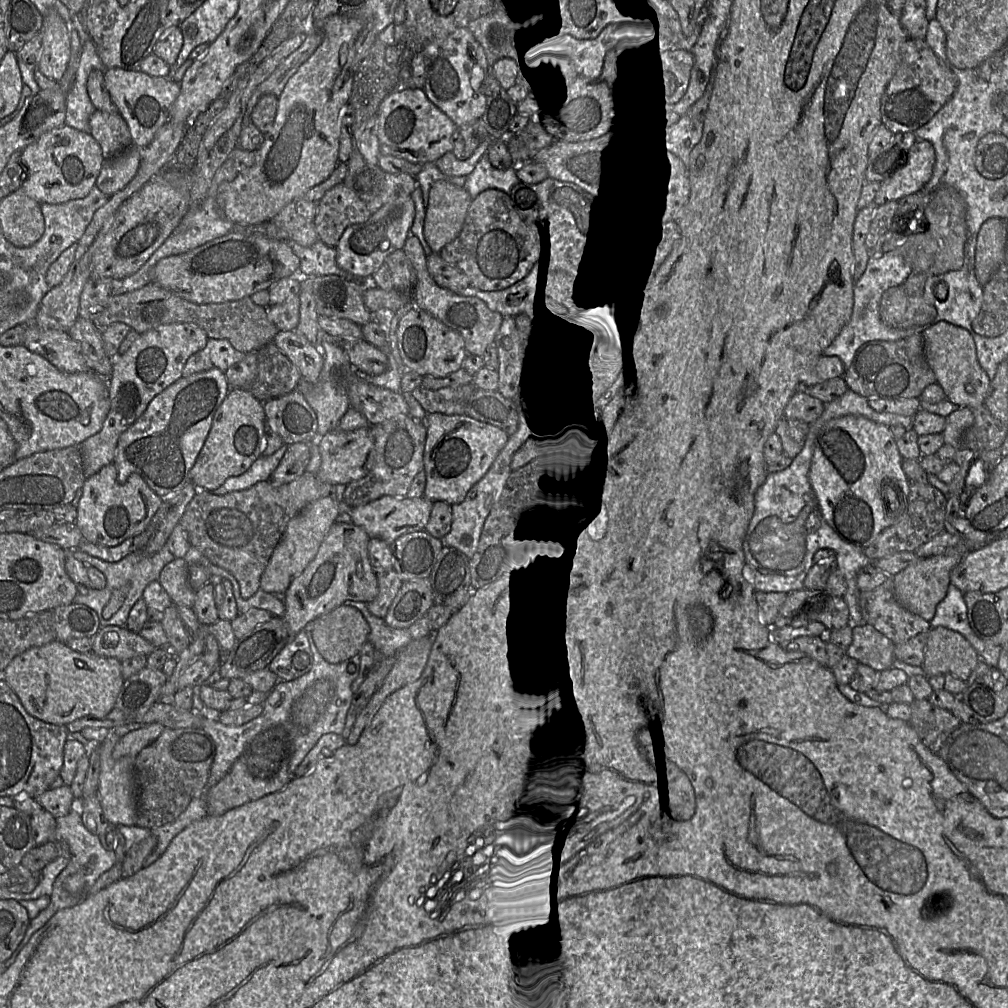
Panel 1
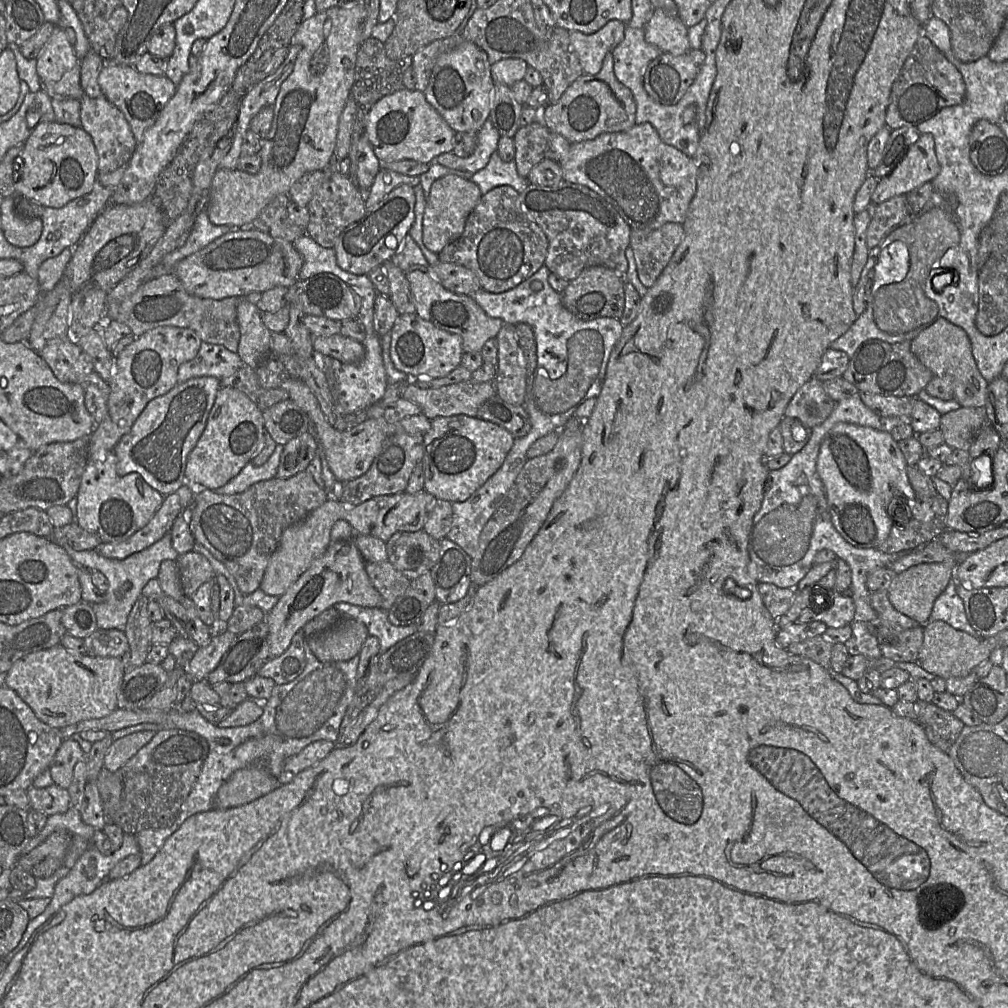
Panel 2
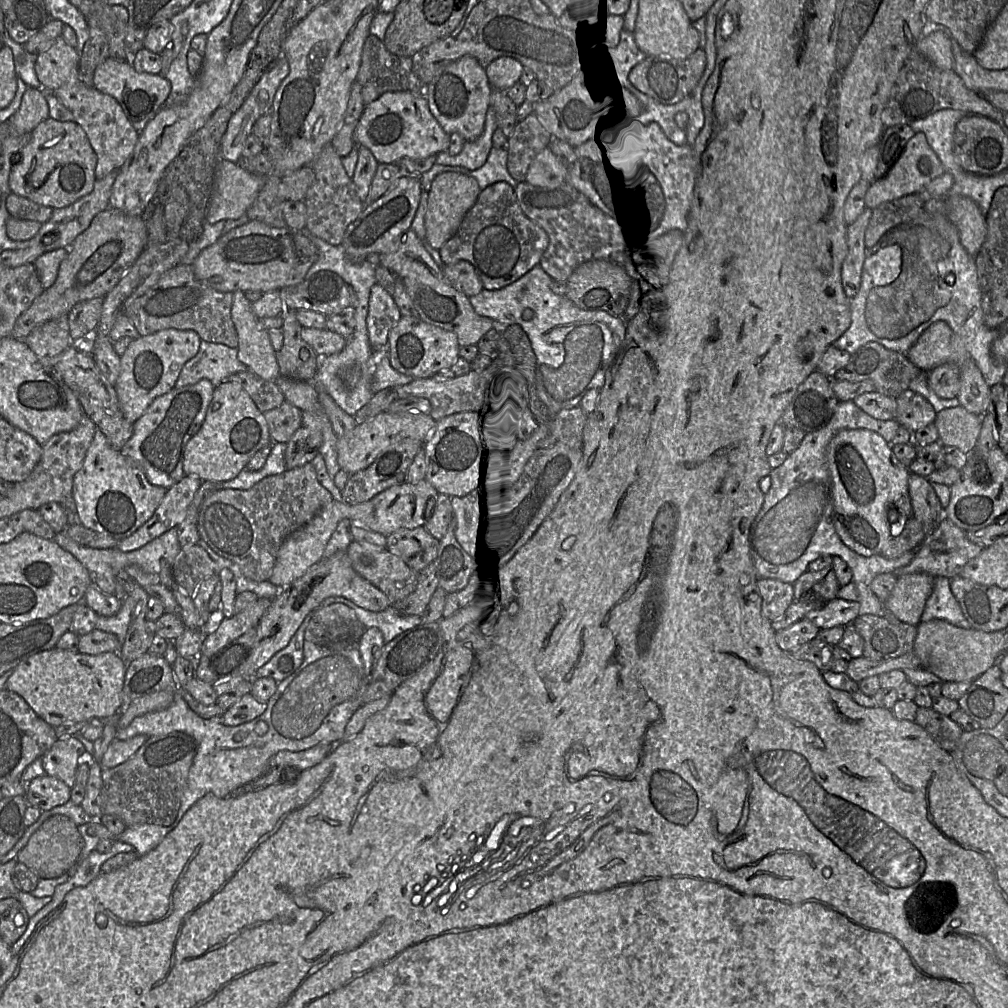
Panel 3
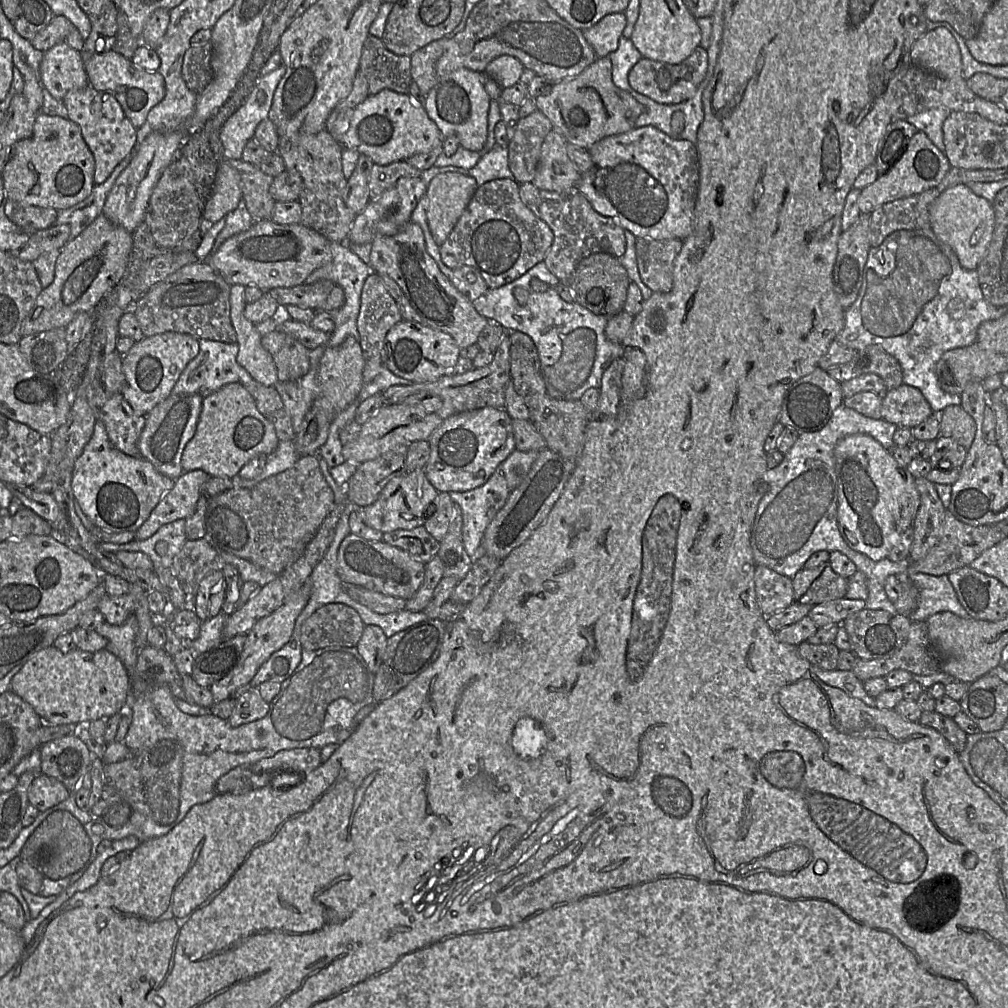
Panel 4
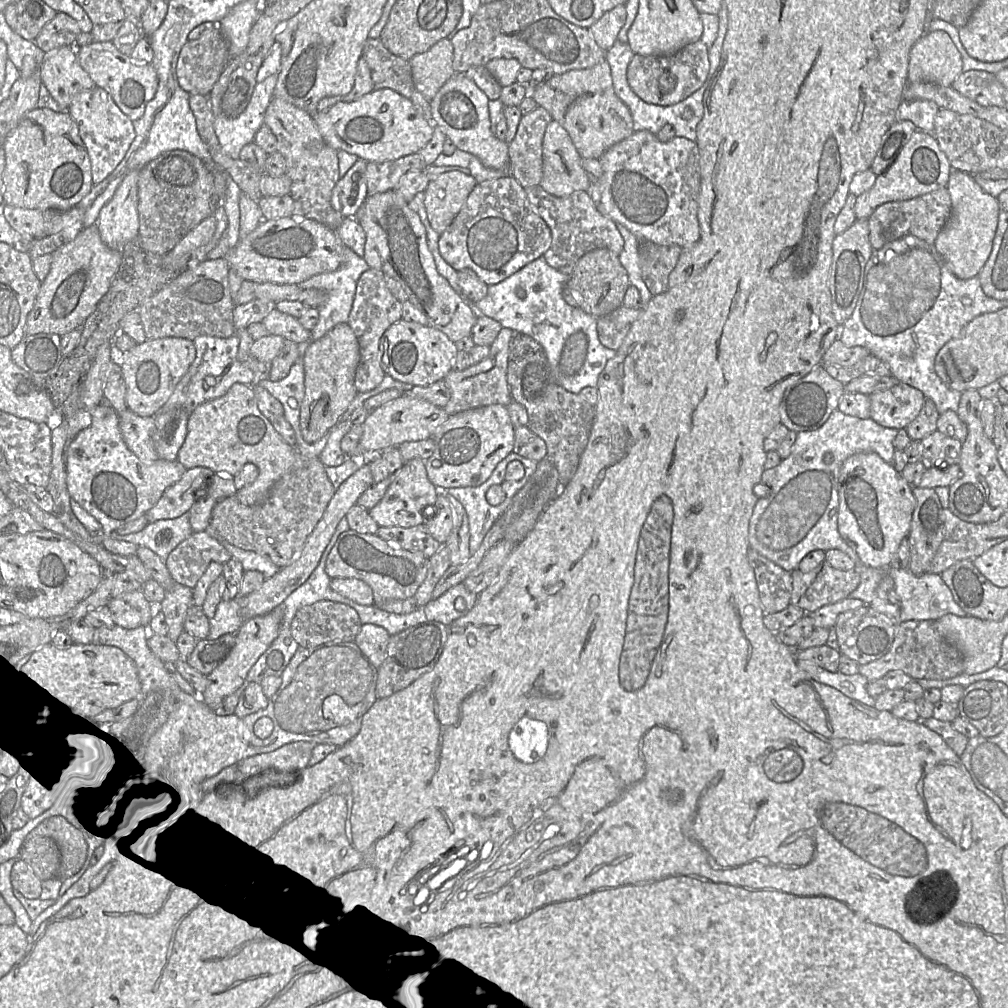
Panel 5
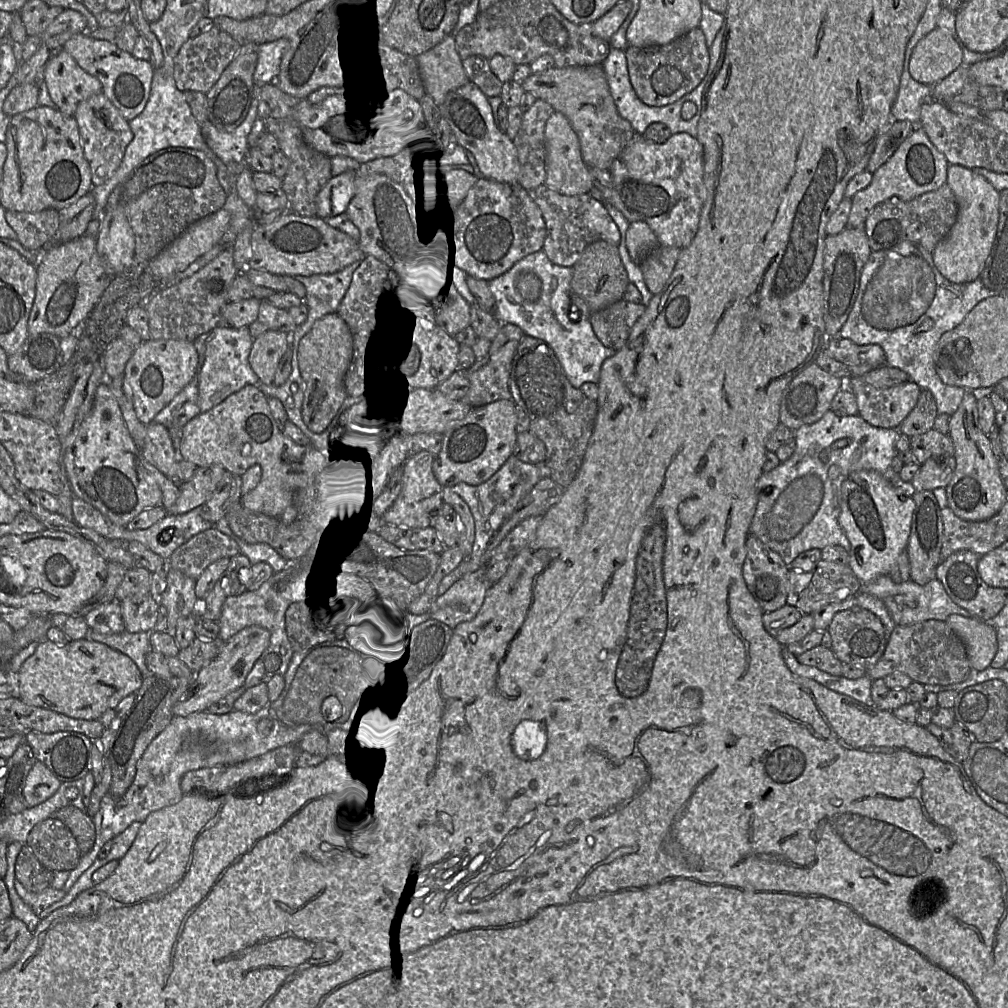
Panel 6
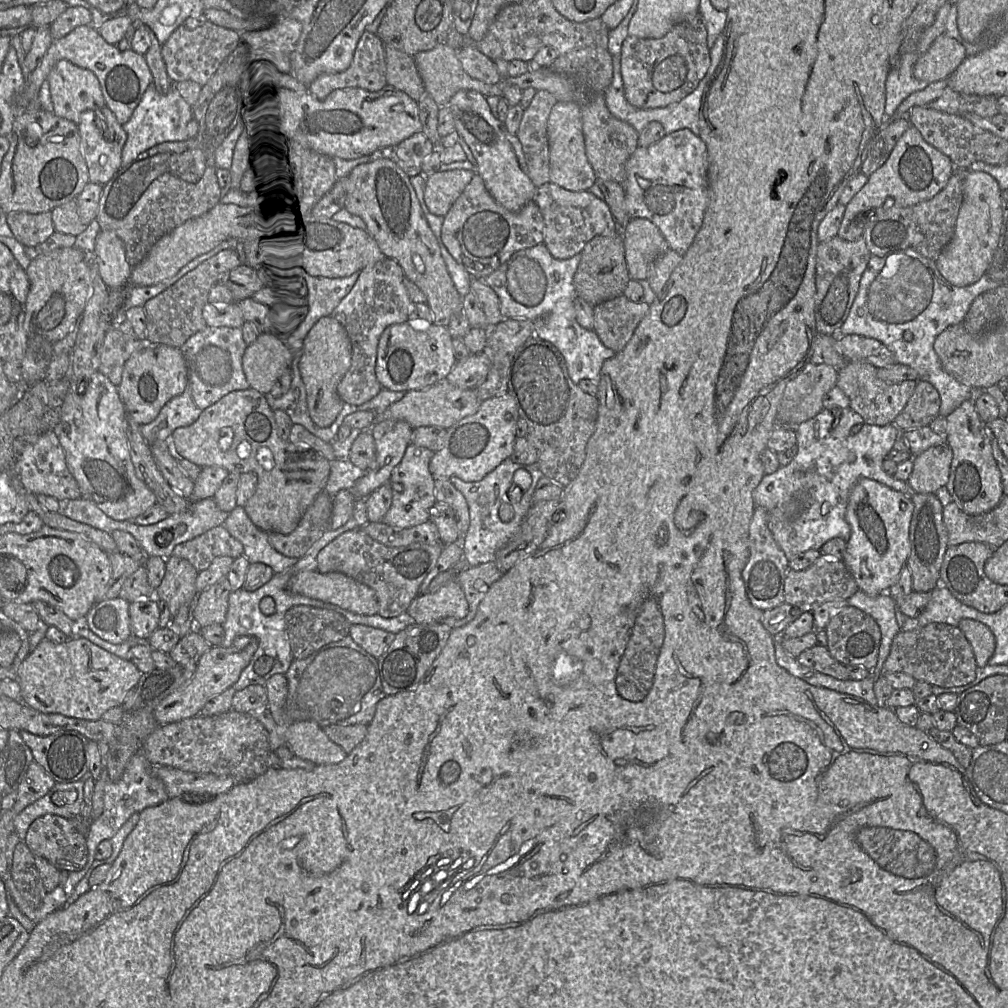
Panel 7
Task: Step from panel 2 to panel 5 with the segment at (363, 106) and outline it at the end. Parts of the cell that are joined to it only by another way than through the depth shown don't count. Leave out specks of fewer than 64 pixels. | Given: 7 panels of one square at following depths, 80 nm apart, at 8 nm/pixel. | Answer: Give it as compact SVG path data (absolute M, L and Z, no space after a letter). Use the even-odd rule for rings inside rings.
M368 38L363 56L371 71L374 89L390 88L410 98L415 85L410 60L389 51L380 38Z

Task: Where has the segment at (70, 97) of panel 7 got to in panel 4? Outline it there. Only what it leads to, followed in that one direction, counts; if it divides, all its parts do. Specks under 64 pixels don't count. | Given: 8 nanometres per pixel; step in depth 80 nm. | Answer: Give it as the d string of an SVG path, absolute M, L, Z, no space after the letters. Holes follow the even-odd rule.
M66 41L44 51L39 67L39 80L49 93L60 101L68 92L88 86L81 52Z

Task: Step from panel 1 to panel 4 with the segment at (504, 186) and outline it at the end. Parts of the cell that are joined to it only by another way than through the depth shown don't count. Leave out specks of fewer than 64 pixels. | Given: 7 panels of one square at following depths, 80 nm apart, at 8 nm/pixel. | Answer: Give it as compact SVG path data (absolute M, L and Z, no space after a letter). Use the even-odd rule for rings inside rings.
M496 145L487 153L483 154L478 163L468 170L478 186L495 179L514 179L509 167L508 148Z

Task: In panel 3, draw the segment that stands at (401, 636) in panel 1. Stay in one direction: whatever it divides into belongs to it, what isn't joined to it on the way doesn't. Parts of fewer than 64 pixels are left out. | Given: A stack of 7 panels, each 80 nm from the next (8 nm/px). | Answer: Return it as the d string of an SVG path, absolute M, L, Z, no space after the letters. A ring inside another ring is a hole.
M352 601L351 603L343 602L343 604L354 610L358 619L366 628L379 628L385 643L421 624L421 615L400 615L392 605L383 611L372 612L359 607Z

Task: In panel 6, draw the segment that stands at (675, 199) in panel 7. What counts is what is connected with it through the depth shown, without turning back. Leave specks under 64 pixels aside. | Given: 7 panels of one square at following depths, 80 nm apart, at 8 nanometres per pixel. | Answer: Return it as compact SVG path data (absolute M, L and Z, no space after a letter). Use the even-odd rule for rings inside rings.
M679 132L663 143L656 143L636 135L609 171L612 186L603 192L605 204L620 210L630 223L647 223L660 245L683 249L692 242L706 198L704 149L696 137Z

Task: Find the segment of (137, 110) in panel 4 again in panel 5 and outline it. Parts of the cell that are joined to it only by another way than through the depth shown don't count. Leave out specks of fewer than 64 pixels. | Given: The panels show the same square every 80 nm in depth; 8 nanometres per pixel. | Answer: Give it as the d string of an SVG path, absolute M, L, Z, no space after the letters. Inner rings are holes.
M112 41L94 42L75 47L78 60L96 87L109 93L120 110L132 121L143 116L147 103L155 96L158 77L152 64L135 62L119 51Z

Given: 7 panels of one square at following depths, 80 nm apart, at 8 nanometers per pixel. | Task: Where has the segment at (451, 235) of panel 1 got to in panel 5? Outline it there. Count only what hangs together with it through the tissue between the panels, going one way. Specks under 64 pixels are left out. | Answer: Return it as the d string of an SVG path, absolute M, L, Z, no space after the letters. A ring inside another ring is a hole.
M456 170L430 179L424 191L425 208L431 227L439 235L453 222L476 184L472 175Z

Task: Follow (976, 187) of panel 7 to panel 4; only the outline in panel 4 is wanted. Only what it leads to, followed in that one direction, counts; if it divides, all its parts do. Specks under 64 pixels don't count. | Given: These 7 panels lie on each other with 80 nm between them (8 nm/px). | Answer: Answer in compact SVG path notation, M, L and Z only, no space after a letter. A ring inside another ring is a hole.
M966 184L951 186L938 195L929 206L931 229L938 240L949 245L966 270L976 270L987 253L995 223L993 204L976 195Z

